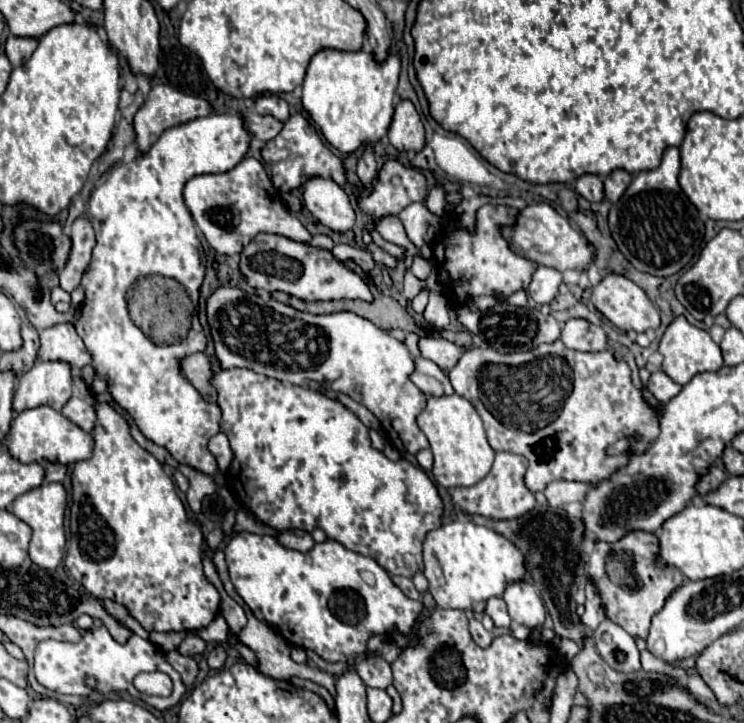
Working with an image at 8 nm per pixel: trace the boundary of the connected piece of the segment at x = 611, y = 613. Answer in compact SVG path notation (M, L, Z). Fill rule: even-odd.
M630 531L616 543L596 541L596 549L590 555L590 577L596 585L606 615L632 637L646 639L652 617L666 605L668 597L682 587L686 577L678 569L658 569L654 555L658 551L658 537L646 531Z

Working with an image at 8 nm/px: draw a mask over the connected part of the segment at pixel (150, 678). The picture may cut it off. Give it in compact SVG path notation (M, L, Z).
M152 671L152 673L140 673L136 677L136 689L146 695L160 695L168 697L172 693L172 681L166 673Z

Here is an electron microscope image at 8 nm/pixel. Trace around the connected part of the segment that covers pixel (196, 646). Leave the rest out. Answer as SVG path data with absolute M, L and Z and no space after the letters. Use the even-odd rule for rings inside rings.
M186 637L186 639L180 643L180 647L178 647L178 651L180 651L182 655L190 655L190 657L200 655L204 649L206 649L206 643L204 643L200 637Z

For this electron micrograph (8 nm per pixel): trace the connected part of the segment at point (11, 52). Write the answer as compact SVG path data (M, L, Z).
M10 35L6 39L6 55L8 55L8 59L14 67L24 65L30 59L30 55L34 53L36 47L38 47L38 39L34 39L34 37Z

